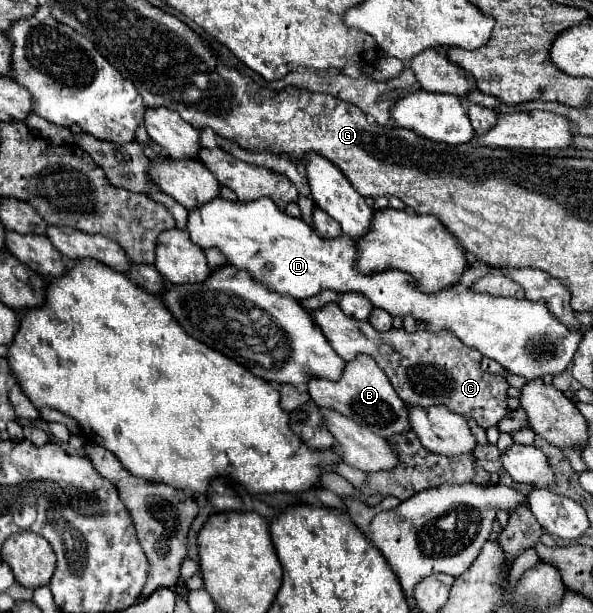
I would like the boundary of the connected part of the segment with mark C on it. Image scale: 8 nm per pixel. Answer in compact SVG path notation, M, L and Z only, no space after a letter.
M327 303L319 309L307 311L327 337L335 353L339 353L339 357L343 357L345 361L351 361L359 353L373 357L405 403L421 407L445 405L449 411L473 417L483 429L497 425L499 419L505 417L507 381L501 375L483 371L479 367L481 353L477 349L465 347L449 329L445 329L443 333L431 333L427 325L417 323L417 329L413 333L405 331L403 327L379 333L371 327L369 321L355 321L347 317L337 303Z

